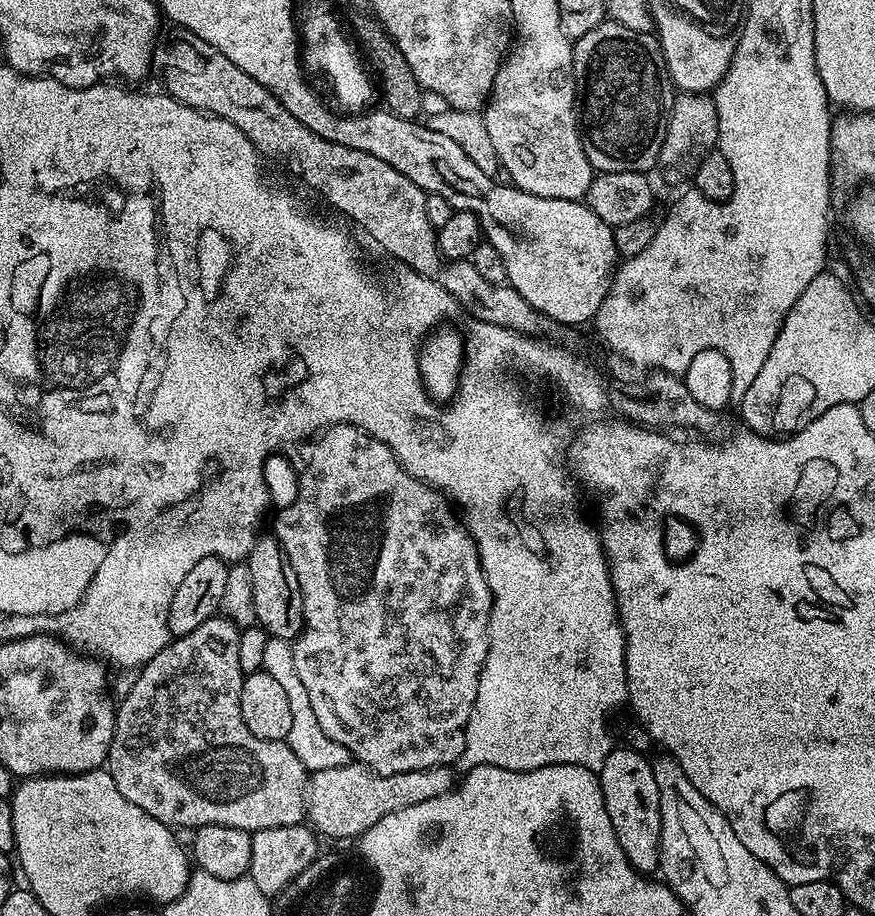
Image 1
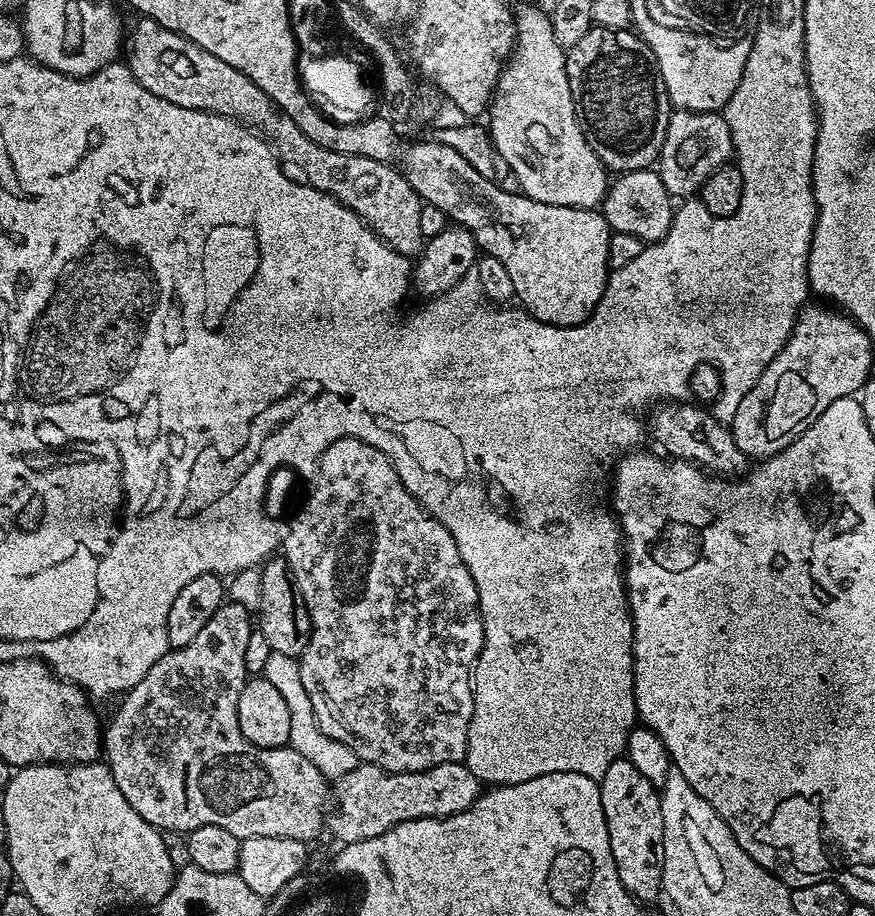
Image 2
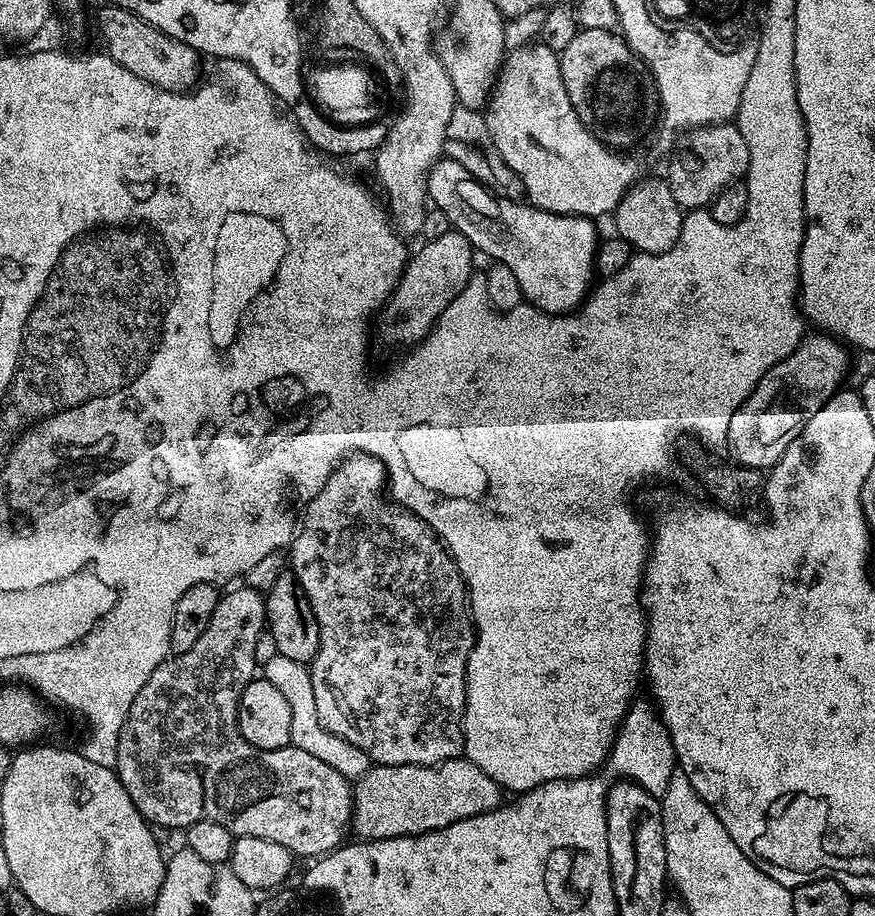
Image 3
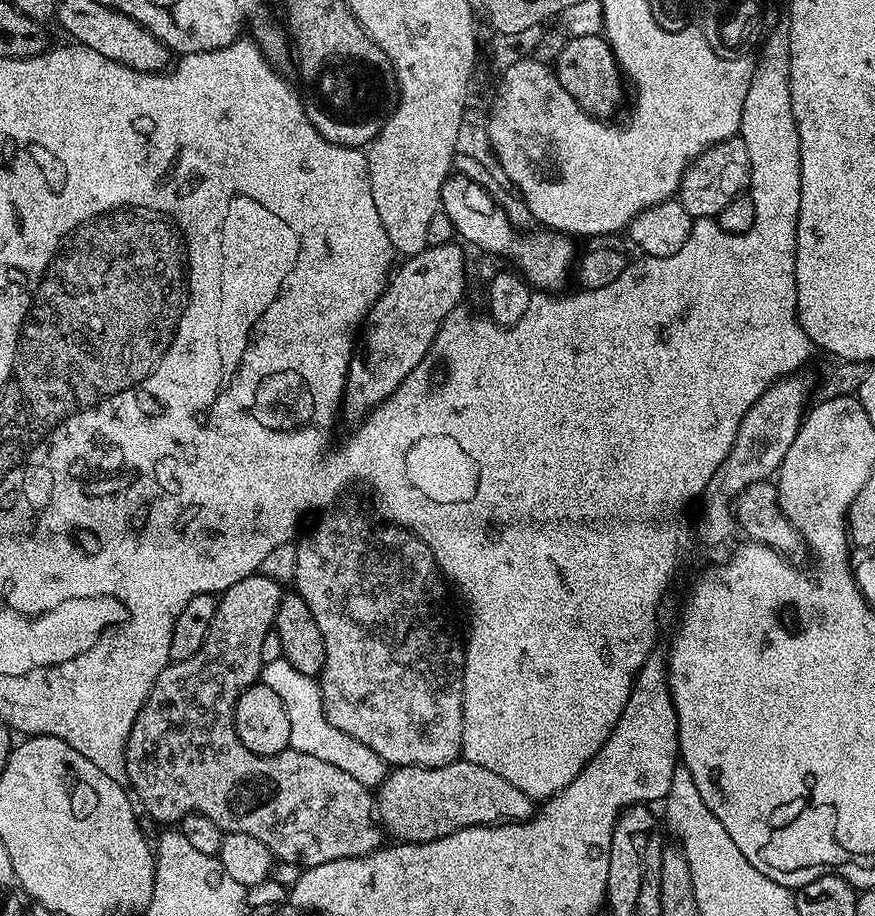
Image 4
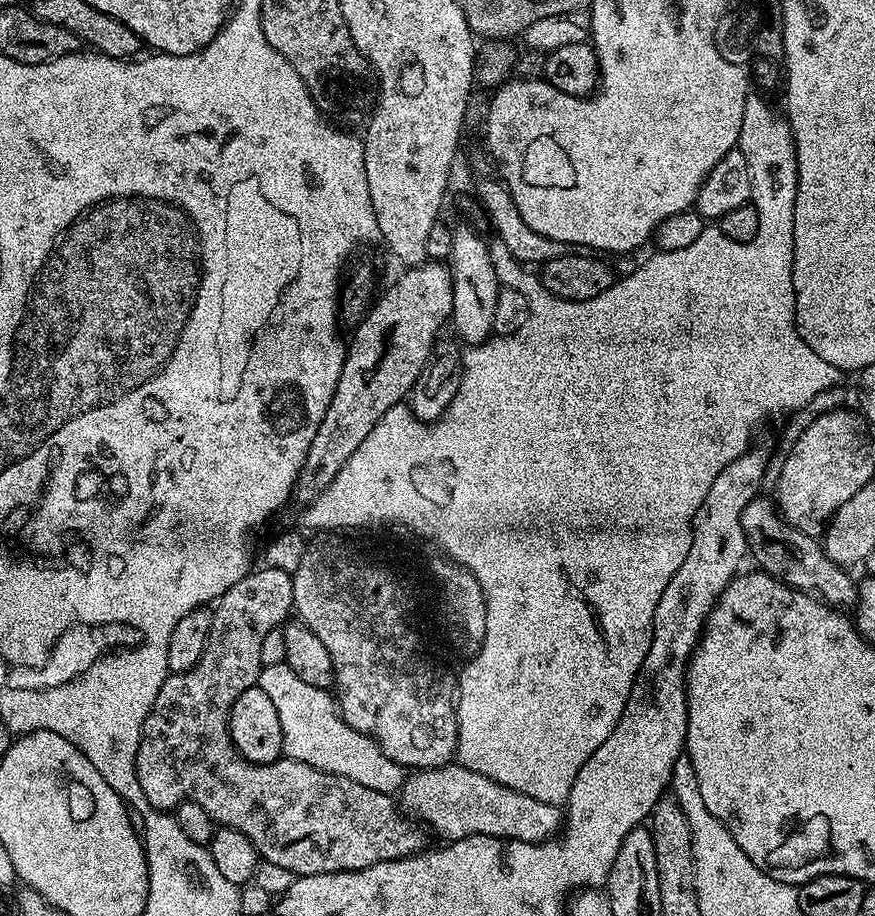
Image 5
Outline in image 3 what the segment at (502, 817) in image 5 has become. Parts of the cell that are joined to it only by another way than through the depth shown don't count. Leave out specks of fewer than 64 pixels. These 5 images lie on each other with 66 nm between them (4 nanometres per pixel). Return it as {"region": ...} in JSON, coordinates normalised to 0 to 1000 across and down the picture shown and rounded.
{"region":[[[534,828],[511,830],[504,834],[487,836],[446,836],[431,834],[422,837],[415,847],[406,853],[402,867],[401,907],[408,908],[413,918],[445,917],[456,913],[480,913],[483,908],[495,908],[502,904],[514,902],[519,897],[528,897],[533,893],[542,893],[552,886],[570,882],[574,877],[574,861],[560,849],[560,845],[551,845],[546,836],[542,836]]]}

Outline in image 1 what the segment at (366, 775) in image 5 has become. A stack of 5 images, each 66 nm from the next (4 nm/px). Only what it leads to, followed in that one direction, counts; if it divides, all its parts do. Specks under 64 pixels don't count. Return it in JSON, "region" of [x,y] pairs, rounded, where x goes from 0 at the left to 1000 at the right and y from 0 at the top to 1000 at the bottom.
{"region":[[[334,703],[325,707],[325,712],[302,712],[299,723],[302,724],[301,733],[306,734],[309,740],[314,740],[321,747],[322,753],[327,753],[327,763],[331,765],[331,801],[327,811],[331,814],[331,819],[336,819],[336,823],[341,823],[341,832],[345,832],[345,836],[352,840],[353,844],[382,841],[386,836],[403,833],[402,824],[395,819],[395,814],[382,810],[382,806],[377,806],[373,801],[373,797],[368,797],[368,793],[363,793],[363,784],[359,781],[359,771],[354,771],[354,758],[350,758],[350,749],[345,749],[345,740],[341,740],[341,731],[336,727]]]}

